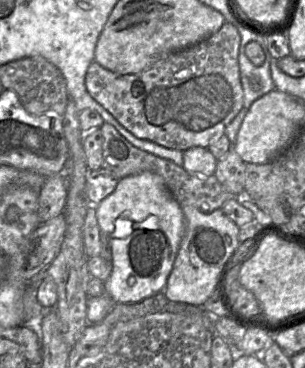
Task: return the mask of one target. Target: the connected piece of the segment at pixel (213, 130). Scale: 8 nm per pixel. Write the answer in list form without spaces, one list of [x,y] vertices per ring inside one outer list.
[[[229,22],[201,42],[159,59],[147,69],[134,74],[117,74],[93,61],[85,76],[90,96],[106,109],[135,137],[148,140],[168,149],[185,151],[192,147],[208,148],[224,134],[227,125],[243,108],[238,54],[240,34]]]

